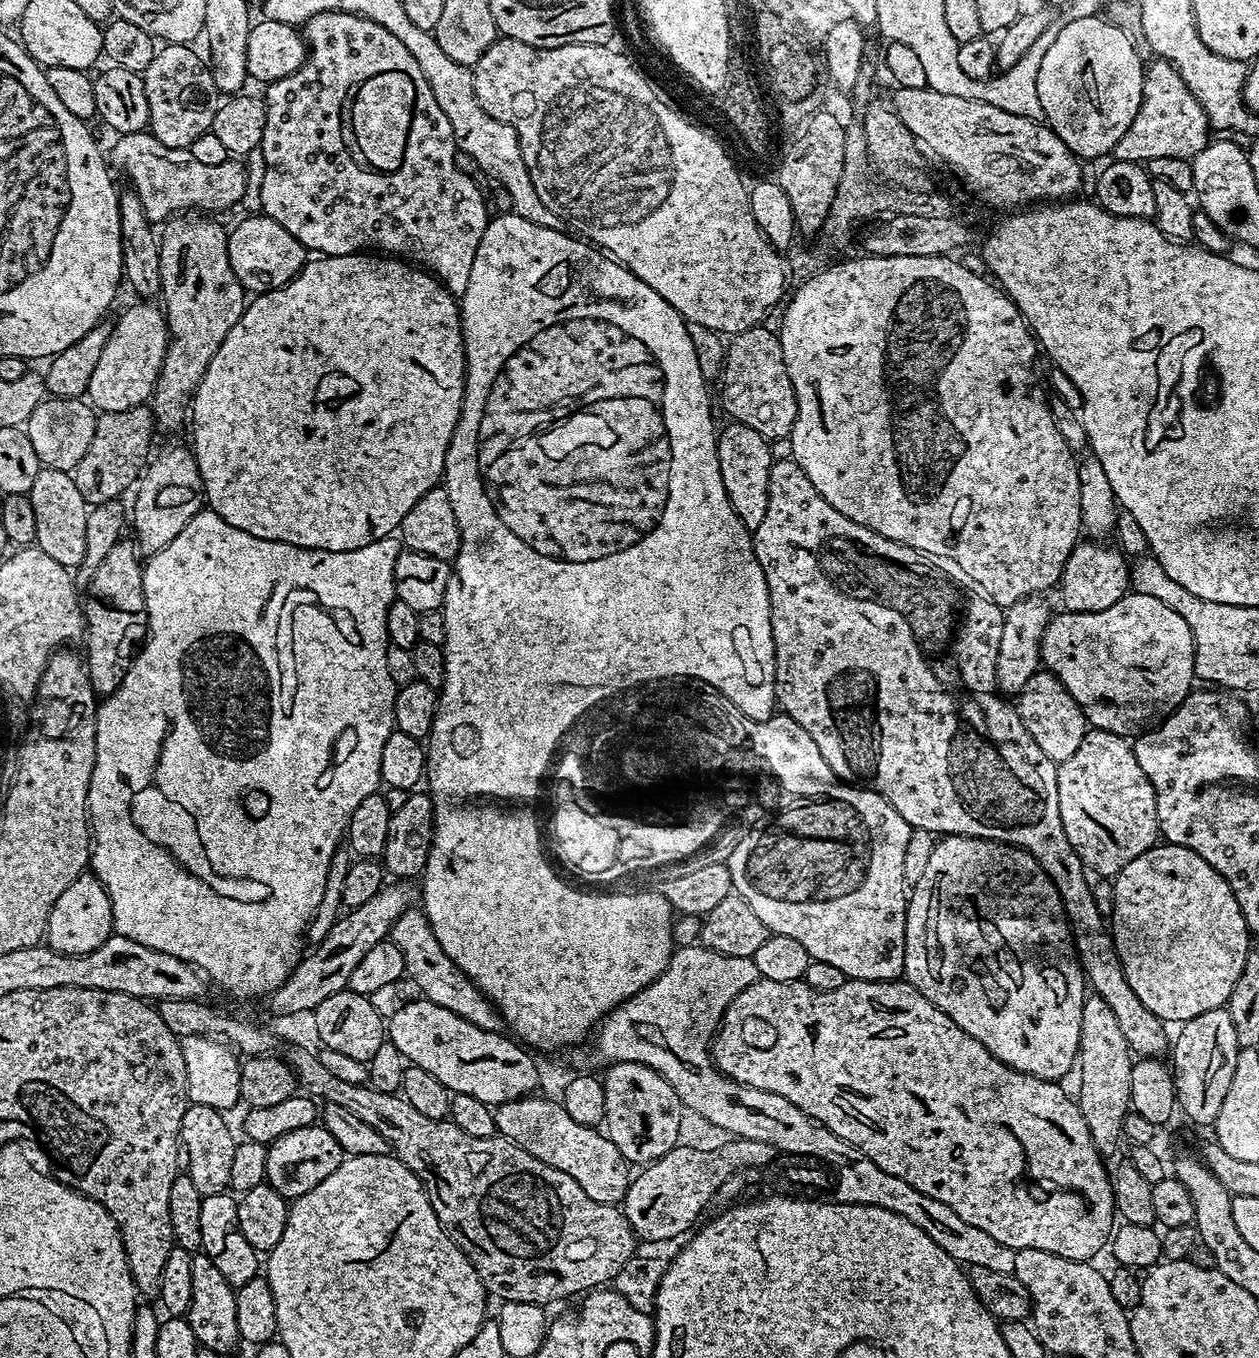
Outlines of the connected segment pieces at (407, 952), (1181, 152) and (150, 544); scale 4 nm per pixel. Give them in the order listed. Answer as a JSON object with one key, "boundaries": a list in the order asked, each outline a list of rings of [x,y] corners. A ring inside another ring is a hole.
{"boundaries":[[[[416,906],[406,910],[406,914],[402,914],[392,928],[390,939],[398,946],[398,950],[402,950],[407,979],[412,979],[424,991],[421,992],[423,999],[438,1006],[446,1006],[446,1010],[454,1010],[454,1014],[474,1022],[474,1026],[482,1026],[482,1030],[501,1031],[499,1011],[492,1007],[491,1000],[484,993],[476,989],[468,975],[458,966],[454,966],[454,962],[450,962],[446,950],[438,946],[438,938],[434,938],[434,930],[423,910]]],[[[1153,59],[1145,67],[1143,102],[1130,128],[1115,144],[1112,156],[1118,161],[1147,164],[1154,158],[1192,159],[1210,143],[1212,127],[1200,102],[1167,60]]],[[[191,447],[168,448],[165,452],[159,452],[155,453],[154,459],[144,469],[135,489],[136,501],[132,508],[130,504],[130,528],[136,531],[134,543],[145,557],[170,546],[170,542],[182,534],[186,522],[201,515],[206,508],[202,474]]]]}

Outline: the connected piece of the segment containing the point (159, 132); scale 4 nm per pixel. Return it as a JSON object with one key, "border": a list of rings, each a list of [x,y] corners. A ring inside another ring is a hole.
{"border":[[[167,43],[159,47],[144,71],[149,131],[164,146],[189,149],[195,138],[211,131],[220,93],[214,84],[211,67],[188,44]]]}

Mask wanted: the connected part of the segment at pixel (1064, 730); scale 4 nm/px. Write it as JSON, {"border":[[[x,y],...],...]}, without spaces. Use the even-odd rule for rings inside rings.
{"border":[[[1041,670],[1032,675],[1018,694],[1016,705],[1023,725],[1047,757],[1059,764],[1078,750],[1088,729],[1087,720],[1073,696],[1051,672]]]}

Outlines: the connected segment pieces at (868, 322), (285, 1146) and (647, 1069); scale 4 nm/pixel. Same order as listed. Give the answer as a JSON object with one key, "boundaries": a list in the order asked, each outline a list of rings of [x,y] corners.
{"boundaries":[[[[860,254],[857,260],[844,260],[841,264],[832,265],[829,263],[816,276],[810,277],[795,289],[797,292],[793,294],[792,301],[790,301],[790,296],[787,303],[783,305],[783,308],[785,307],[784,317],[780,320],[780,328],[778,327],[782,358],[786,358],[786,370],[790,374],[790,382],[794,386],[794,394],[798,398],[798,418],[794,422],[794,430],[790,437],[790,445],[792,444],[790,456],[798,466],[802,466],[806,478],[810,478],[810,482],[814,482],[814,490],[818,490],[818,494],[822,494],[822,498],[826,498],[826,502],[830,502],[830,506],[834,506],[834,510],[846,514],[846,518],[850,518],[870,530],[882,534],[882,538],[890,538],[894,542],[905,544],[933,558],[951,562],[953,565],[956,563],[965,572],[963,575],[975,587],[979,588],[989,600],[993,600],[995,604],[999,604],[1001,608],[1006,610],[1010,605],[1022,598],[1047,593],[1047,588],[1055,589],[1060,583],[1061,574],[1064,572],[1066,558],[1070,558],[1070,554],[1076,549],[1076,545],[1081,539],[1078,456],[1077,453],[1070,450],[1070,446],[1066,446],[1066,438],[1062,438],[1062,430],[1058,430],[1056,419],[1052,416],[1049,397],[1047,395],[1044,397],[1043,390],[1036,385],[1036,376],[1032,373],[1032,363],[1036,360],[1036,352],[1038,353],[1038,341],[1032,335],[1032,329],[1028,327],[1027,320],[1020,313],[1019,306],[1006,295],[1003,288],[993,283],[987,275],[972,272],[959,259],[954,259],[956,258],[951,255],[938,257],[878,257]]],[[[319,1123],[302,1130],[290,1130],[290,1134],[282,1134],[282,1138],[267,1145],[267,1149],[266,1183],[289,1202],[306,1194],[306,1190],[314,1190],[322,1178],[330,1178],[330,1174],[334,1174],[334,1170],[338,1170],[338,1166],[346,1159],[345,1150],[338,1146],[334,1134],[330,1134],[330,1130]]],[[[638,1062],[610,1064],[607,1065],[606,1071],[608,1073],[603,1073],[602,1076],[606,1090],[606,1118],[604,1119],[606,1135],[612,1139],[614,1146],[618,1146],[629,1165],[649,1165],[681,1143],[680,1112],[682,1113],[682,1105],[678,1094],[674,1094],[674,1086],[670,1086],[666,1078],[662,1078],[650,1066]]]]}

